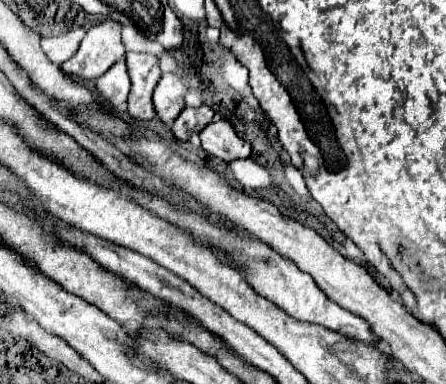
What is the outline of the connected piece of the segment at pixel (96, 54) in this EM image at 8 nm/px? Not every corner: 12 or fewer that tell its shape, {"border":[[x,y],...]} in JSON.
{"border":[[100,22],[62,64],[68,76],[100,78],[124,56],[120,24]]}

